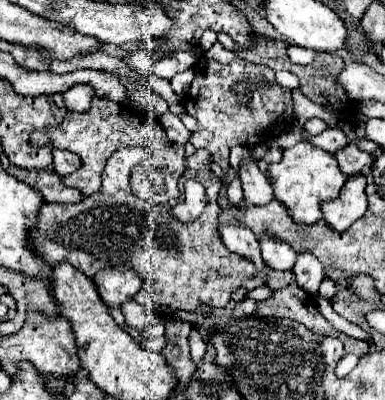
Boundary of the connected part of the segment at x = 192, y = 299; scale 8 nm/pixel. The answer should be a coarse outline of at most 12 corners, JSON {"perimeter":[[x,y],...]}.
{"perimeter":[[125,146],[79,204],[43,204],[29,246],[89,278],[115,262],[160,313],[227,306],[265,272],[129,186]]}

